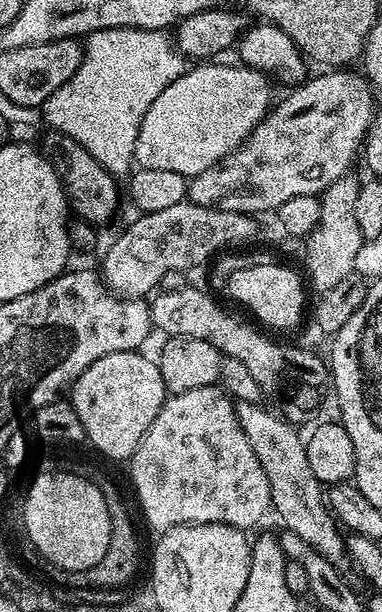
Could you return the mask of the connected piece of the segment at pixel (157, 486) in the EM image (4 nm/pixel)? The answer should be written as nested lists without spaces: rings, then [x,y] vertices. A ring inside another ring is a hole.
[[[217,384],[170,395],[133,451],[129,466],[141,512],[157,534],[180,524],[226,524],[250,530],[271,508],[271,486],[267,474],[263,474],[263,466],[259,466],[251,442],[247,442],[247,434],[243,434],[243,426],[239,426],[236,403]]]

